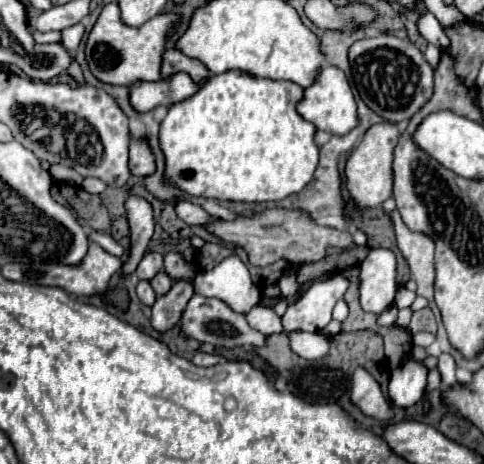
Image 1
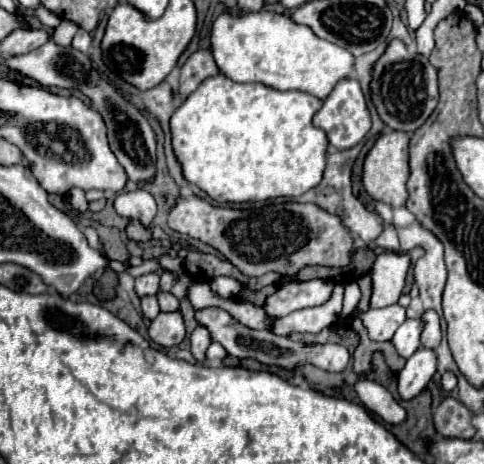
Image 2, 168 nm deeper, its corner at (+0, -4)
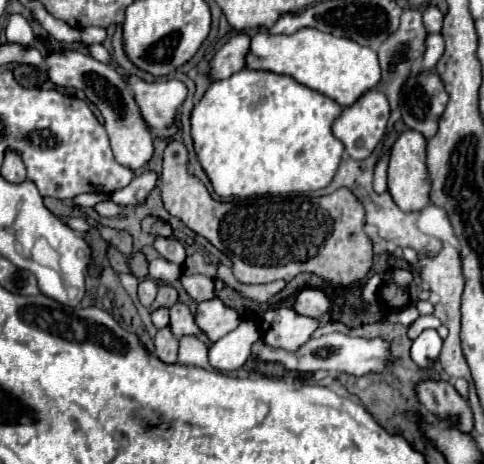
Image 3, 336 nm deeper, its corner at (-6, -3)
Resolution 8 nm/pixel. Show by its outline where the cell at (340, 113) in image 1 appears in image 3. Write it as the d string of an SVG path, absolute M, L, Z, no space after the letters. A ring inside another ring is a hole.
M368 90L364 92L352 106L342 108L340 116L334 120L332 124L332 132L334 136L344 144L346 152L354 158L354 160L364 160L370 156L370 152L376 148L376 144L380 142L386 124L390 118L390 108L388 108L388 100L380 90Z

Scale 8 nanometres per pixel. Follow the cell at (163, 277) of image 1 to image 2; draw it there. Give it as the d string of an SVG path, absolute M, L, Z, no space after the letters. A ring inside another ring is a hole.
M160 291L156 297L158 297L158 303L160 303L162 311L178 311L180 309L180 301L174 295Z

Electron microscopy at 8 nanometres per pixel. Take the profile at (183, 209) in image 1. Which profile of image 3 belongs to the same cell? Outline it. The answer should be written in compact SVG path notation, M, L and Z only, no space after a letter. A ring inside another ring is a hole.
M62 50L62 52L50 52L44 60L46 64L46 74L48 80L66 86L66 88L76 88L82 90L92 104L98 106L102 118L104 118L104 128L110 138L110 146L114 152L114 158L132 170L144 168L150 158L154 156L154 136L148 130L140 108L136 106L136 98L132 98L132 92L128 90L126 80L108 64L102 64L94 60L90 54L82 54L78 50Z

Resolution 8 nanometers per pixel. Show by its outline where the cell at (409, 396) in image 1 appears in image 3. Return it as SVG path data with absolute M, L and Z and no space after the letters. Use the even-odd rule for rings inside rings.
M424 330L414 342L412 342L412 360L420 368L432 368L432 364L438 360L442 350L442 338L436 330Z

